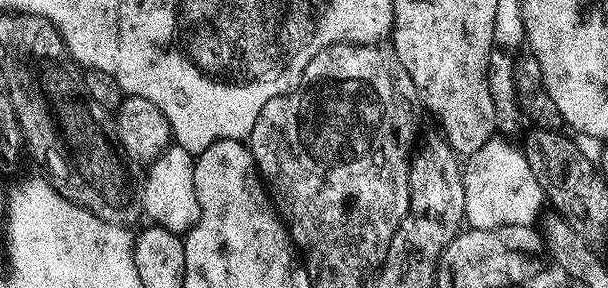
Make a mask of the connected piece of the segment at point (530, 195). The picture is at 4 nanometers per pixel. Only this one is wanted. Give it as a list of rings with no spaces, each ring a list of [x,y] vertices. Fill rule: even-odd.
[[[495,135],[490,138],[488,143],[484,143],[480,150],[472,153],[465,162],[463,166],[463,174],[462,178],[464,179],[464,187],[465,187],[465,215],[467,226],[469,228],[474,228],[478,230],[492,230],[492,229],[500,229],[502,226],[528,226],[534,225],[537,222],[537,217],[542,209],[544,209],[544,198],[542,196],[542,189],[539,187],[539,183],[536,182],[535,175],[532,174],[532,169],[528,165],[528,161],[523,155],[521,148],[516,144],[512,145],[512,142],[507,136],[503,135]]]

